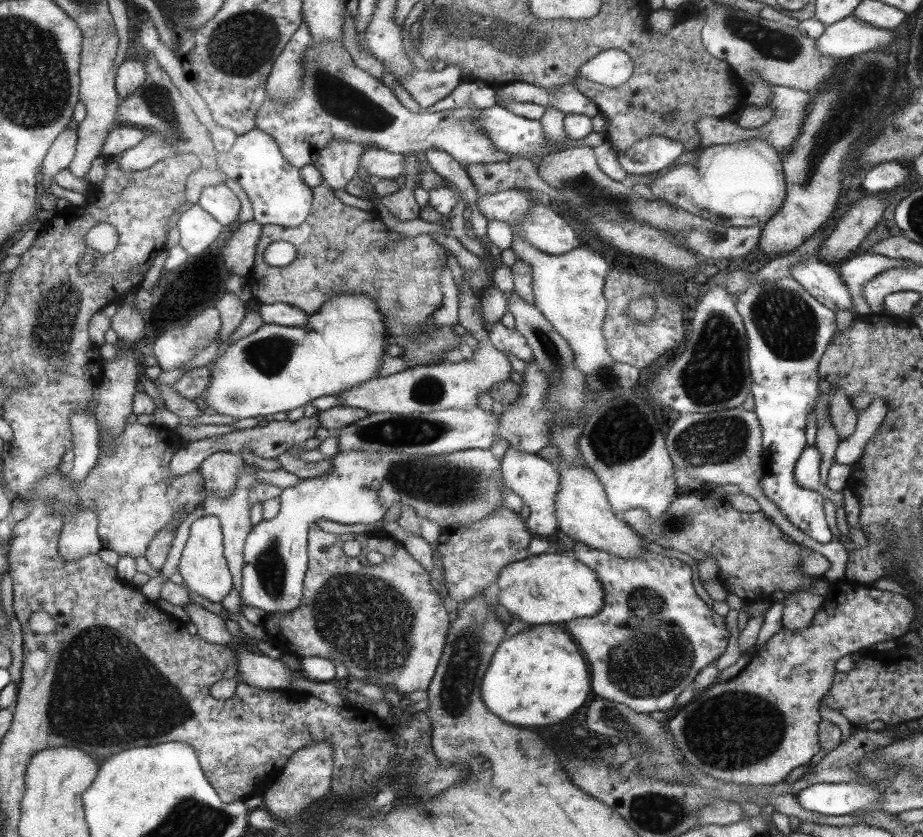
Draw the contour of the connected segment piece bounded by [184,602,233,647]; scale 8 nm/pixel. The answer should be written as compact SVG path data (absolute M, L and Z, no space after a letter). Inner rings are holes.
M188 602L184 604L184 609L190 617L190 622L196 625L197 634L204 640L226 647L230 644L233 636L226 628L226 620L196 603Z

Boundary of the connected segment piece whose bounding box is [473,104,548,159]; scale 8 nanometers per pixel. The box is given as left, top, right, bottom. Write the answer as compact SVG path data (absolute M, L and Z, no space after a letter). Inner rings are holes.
M502 105L482 109L480 115L473 118L473 122L476 120L486 130L494 145L506 154L526 159L538 156L548 148L542 121L516 116Z

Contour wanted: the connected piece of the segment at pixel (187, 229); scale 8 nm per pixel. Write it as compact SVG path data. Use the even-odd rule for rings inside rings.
M200 205L181 213L176 228L180 235L179 244L189 256L202 254L222 232L222 225Z

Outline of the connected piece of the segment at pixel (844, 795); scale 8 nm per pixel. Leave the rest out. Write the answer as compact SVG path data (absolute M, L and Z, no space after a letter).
M816 783L796 795L802 808L826 818L839 818L865 807L876 807L883 790L872 783Z

